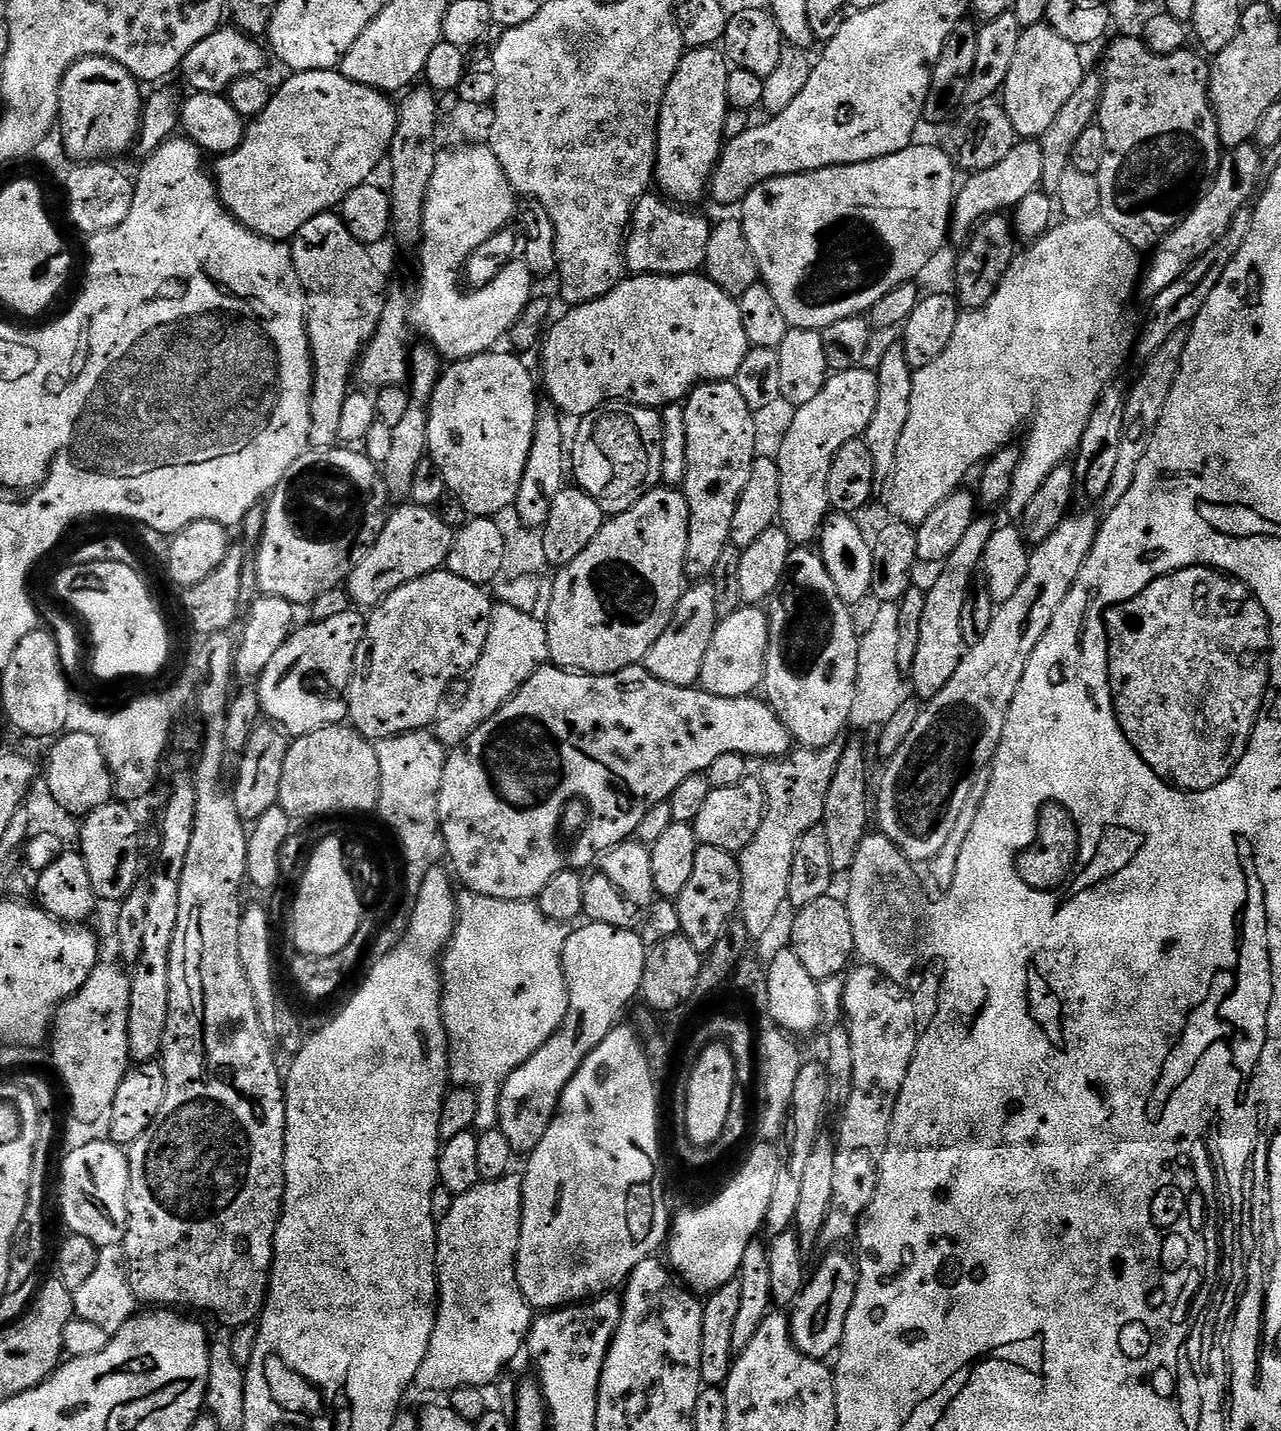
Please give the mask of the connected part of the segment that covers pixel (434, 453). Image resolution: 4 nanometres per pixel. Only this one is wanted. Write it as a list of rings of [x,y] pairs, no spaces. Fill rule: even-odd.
[[[500,351],[479,352],[477,356],[466,357],[464,360],[449,363],[441,371],[440,380],[436,383],[432,400],[428,404],[428,456],[438,466],[438,470],[448,487],[448,492],[455,499],[460,500],[462,506],[466,506],[469,517],[472,518],[496,518],[501,515],[499,512],[504,512],[507,508],[509,511],[515,505],[516,495],[522,482],[522,474],[526,470],[526,458],[530,454],[530,442],[534,438],[534,422],[536,421],[538,403],[538,397],[536,397],[536,388],[538,392],[537,381],[536,384],[532,381],[532,372],[520,361],[523,359],[519,355],[513,354],[511,351],[508,351],[509,353]]]

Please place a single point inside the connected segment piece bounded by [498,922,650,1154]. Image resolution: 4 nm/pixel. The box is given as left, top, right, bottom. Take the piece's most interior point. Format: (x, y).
(604, 965)

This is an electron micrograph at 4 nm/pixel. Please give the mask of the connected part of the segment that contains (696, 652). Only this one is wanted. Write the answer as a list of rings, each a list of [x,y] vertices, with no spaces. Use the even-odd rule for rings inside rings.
[[[696,582],[685,587],[676,613],[670,618],[662,638],[650,646],[642,666],[662,682],[683,688],[693,687],[702,674],[702,658],[706,658],[706,650],[710,650],[717,623],[716,591],[711,582]]]

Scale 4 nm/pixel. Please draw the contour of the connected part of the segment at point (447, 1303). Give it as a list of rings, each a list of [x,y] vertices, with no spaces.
[[[509,1174],[500,1180],[484,1180],[476,1184],[468,1192],[457,1195],[455,1202],[450,1206],[450,1214],[439,1217],[436,1229],[436,1263],[438,1265],[438,1279],[440,1282],[440,1306],[436,1313],[436,1325],[434,1334],[430,1338],[430,1350],[426,1350],[426,1358],[422,1358],[422,1366],[418,1366],[415,1387],[424,1392],[451,1393],[458,1387],[484,1388],[492,1384],[504,1372],[504,1367],[519,1354],[520,1348],[525,1347],[528,1331],[532,1329],[534,1309],[525,1298],[520,1283],[516,1277],[516,1255],[520,1245],[520,1227],[522,1226],[522,1214],[524,1213],[524,1189],[519,1175]]]

